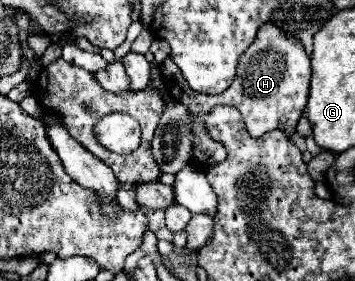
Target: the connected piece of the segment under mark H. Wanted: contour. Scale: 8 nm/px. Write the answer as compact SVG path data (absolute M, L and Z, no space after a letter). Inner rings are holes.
M272 21L264 23L254 39L254 43L248 47L248 51L240 57L238 73L234 83L228 87L226 93L220 95L200 95L192 91L182 75L182 71L172 63L172 59L166 59L162 63L162 79L166 83L166 89L170 95L182 103L188 105L190 113L194 115L194 151L191 164L200 168L216 165L226 157L226 149L222 143L216 143L206 127L204 127L204 115L216 107L216 105L230 105L236 107L242 113L242 119L246 123L246 129L252 137L260 137L272 129L282 129L286 135L292 135L296 131L296 123L302 115L302 109L308 101L308 87L310 87L310 57L306 55L302 43L298 37L288 35L284 29L276 27Z

